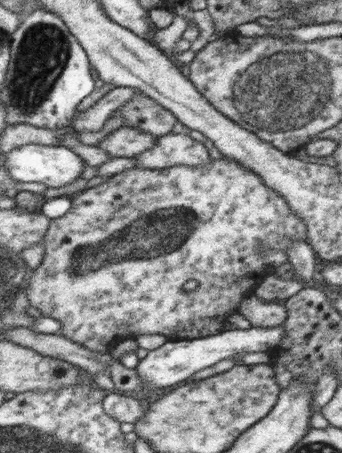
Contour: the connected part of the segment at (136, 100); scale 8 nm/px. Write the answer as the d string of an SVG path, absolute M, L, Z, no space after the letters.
M137 91L118 111L122 127L139 128L153 137L167 135L178 122L176 117L150 96Z

